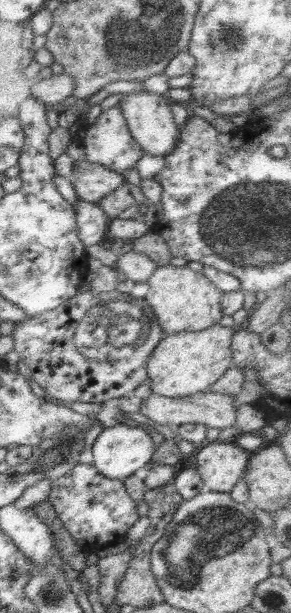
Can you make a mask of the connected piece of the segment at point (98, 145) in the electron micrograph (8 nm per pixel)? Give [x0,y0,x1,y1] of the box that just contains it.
[84,104,145,172]

